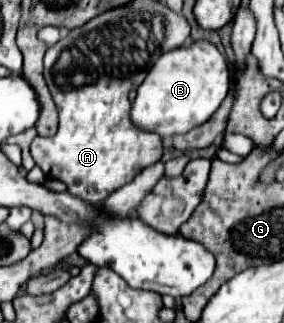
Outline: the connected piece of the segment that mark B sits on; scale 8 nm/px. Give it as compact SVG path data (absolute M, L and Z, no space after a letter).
M195 41L189 47L179 47L163 53L159 61L149 69L145 81L137 89L137 97L131 109L135 125L147 131L155 131L161 137L187 133L197 125L203 125L221 105L229 91L229 65L219 49L209 41Z

